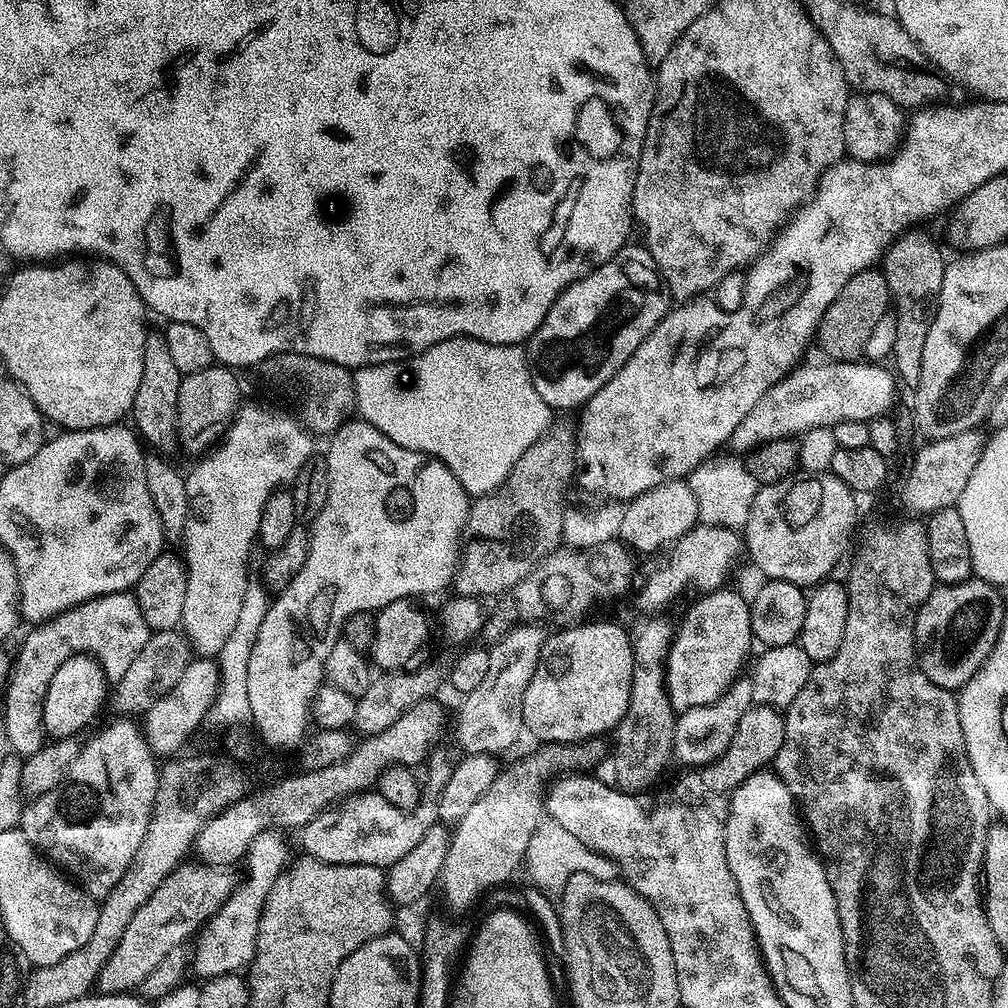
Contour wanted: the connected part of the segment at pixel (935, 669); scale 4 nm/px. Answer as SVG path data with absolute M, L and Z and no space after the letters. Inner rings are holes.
M975 578L961 584L940 584L933 588L930 598L922 602L916 615L916 658L920 669L938 686L959 690L986 662L1002 622L1006 619L1001 589Z

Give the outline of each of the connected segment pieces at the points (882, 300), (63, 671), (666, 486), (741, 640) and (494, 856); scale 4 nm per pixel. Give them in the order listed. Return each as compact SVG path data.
M876 266L862 270L854 274L854 278L846 282L846 286L842 286L838 298L834 298L826 314L822 314L820 325L814 335L815 343L820 343L820 348L829 361L842 363L859 361L864 356L866 342L878 318L882 318L882 314L886 314L889 310L890 293L883 271Z
M77 654L66 658L58 670L54 670L54 678L50 678L50 686L46 690L44 699L44 730L52 740L67 740L77 737L78 733L86 724L100 712L100 707L105 707L110 696L110 676L105 672L102 665L97 662L95 656Z
M687 479L667 480L642 494L638 494L634 499L624 504L625 513L623 515L622 528L619 539L627 544L629 549L635 553L639 552L656 552L659 548L667 549L684 537L691 528L696 527L700 516L698 500L694 496L694 491L688 485Z
M717 590L701 595L700 601L684 616L684 621L678 624L672 638L672 649L668 655L668 697L677 713L688 708L697 708L713 704L727 688L741 675L740 667L748 656L748 651L754 648L754 637L750 626L750 604L736 592Z
M599 739L583 741L575 746L569 747L567 751L560 746L544 746L541 752L533 756L524 756L517 764L512 764L508 769L497 771L494 782L470 811L458 821L448 841L448 853L444 859L444 870L442 873L442 888L448 895L448 900L456 908L464 908L471 900L476 900L487 888L503 885L503 880L508 880L516 872L516 867L525 863L530 846L530 838L536 833L536 828L542 823L542 817L546 812L546 783L544 779L555 770L556 764L561 764L564 770L580 769L592 770L592 767L600 760L604 748Z

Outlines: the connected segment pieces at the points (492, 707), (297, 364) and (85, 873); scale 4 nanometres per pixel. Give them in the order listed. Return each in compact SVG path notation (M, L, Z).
M520 624L508 629L499 640L488 648L490 674L484 681L470 690L460 704L460 717L456 720L456 740L469 756L483 752L501 754L525 731L522 718L522 698L526 698L526 686L534 678L538 658L546 639L540 624Z
M279 352L258 365L260 380L276 396L281 396L298 417L299 423L317 437L331 437L356 412L353 373L329 360L297 352Z
M132 722L116 723L120 724L112 724L97 736L83 741L78 758L64 775L64 781L54 790L29 799L23 805L18 825L37 852L63 869L93 898L108 896L110 890L122 882L122 874L126 874L138 846L142 846L161 775L156 769L157 757L148 748L141 729L137 725L135 728Z

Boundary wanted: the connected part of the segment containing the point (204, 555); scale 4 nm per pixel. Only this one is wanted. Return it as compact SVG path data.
M245 403L243 406L237 408L236 415L232 423L228 425L228 430L219 441L218 447L215 450L209 451L202 459L199 459L196 462L198 464L193 466L192 473L189 471L186 476L188 521L184 527L182 537L182 544L185 544L184 552L182 551L182 559L184 565L188 567L188 581L186 582L186 603L182 605L180 623L184 638L188 641L191 651L200 658L219 657L222 646L226 643L226 638L230 638L234 625L238 623L238 613L242 607L242 594L246 594L246 586L250 579L250 573L248 573L248 555L252 552L252 543L255 545L258 540L258 522L262 522L262 506L266 506L266 498L270 498L270 494L277 491L279 486L287 485L289 482L295 480L298 470L302 470L302 466L314 454L314 448L312 448L313 437L291 415L288 415L288 417L283 416L280 412L271 412L270 409L263 408L260 404L247 404Z

